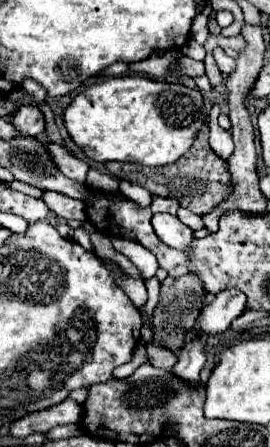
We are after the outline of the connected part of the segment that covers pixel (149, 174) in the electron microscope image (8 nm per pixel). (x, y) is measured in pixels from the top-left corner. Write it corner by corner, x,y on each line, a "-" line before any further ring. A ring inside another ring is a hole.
204,124
202,130
198,132
194,144
190,146
190,150
174,164
164,166
164,168
144,168
140,164
118,164
118,162
110,162
106,164
106,168
124,180
130,180
134,184
144,186
150,194
158,194
158,196
170,196
180,200
182,208
192,210
198,216
210,214
222,200
226,200
232,192
230,186
230,172
228,172
228,164
226,160
222,160
208,144
208,126

